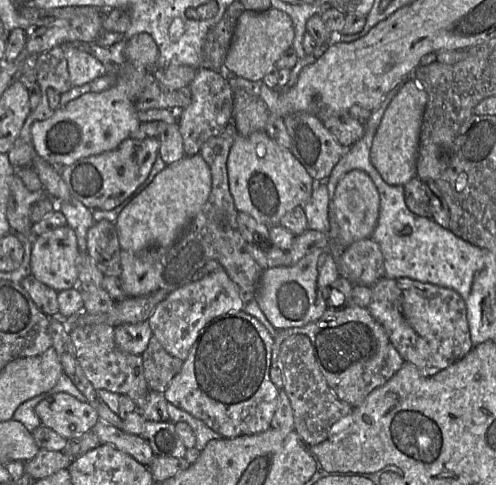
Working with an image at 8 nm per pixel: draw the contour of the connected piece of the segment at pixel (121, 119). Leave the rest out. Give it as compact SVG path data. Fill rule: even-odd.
M147 33L128 38L124 49L125 65L111 88L99 93L86 93L55 110L54 114L31 126L33 147L39 157L54 167L66 167L79 159L115 149L141 124L134 102L154 79L159 49Z

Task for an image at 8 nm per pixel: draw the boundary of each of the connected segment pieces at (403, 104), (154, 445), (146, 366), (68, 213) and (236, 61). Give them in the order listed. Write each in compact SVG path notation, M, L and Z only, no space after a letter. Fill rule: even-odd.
M416 79L407 80L388 105L375 132L370 149L370 160L382 179L389 185L405 185L416 177L420 131L427 102L428 94Z
M147 420L140 436L149 444L155 456L184 458L187 448L172 422Z
M152 335L147 349L142 354L144 376L149 388L164 393L173 380L181 372L184 361L171 356Z
M79 200L57 201L57 209L60 210L67 220L77 238L80 252L87 252L87 232L95 224L92 210L83 205Z
M273 7L263 12L245 11L237 21L224 67L236 76L262 81L282 54L292 47L294 36L292 19L285 12Z

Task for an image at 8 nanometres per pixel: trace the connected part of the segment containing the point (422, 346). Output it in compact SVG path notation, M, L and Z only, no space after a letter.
M382 278L372 287L368 310L385 330L390 342L405 362L413 364L424 377L431 377L466 356L473 348L467 309L463 298L454 290L410 278Z

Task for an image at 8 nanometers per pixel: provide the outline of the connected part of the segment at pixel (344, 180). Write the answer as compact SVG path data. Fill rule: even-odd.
M351 170L341 177L334 191L336 244L341 249L348 248L352 243L371 238L379 217L379 192L367 173L362 170Z

